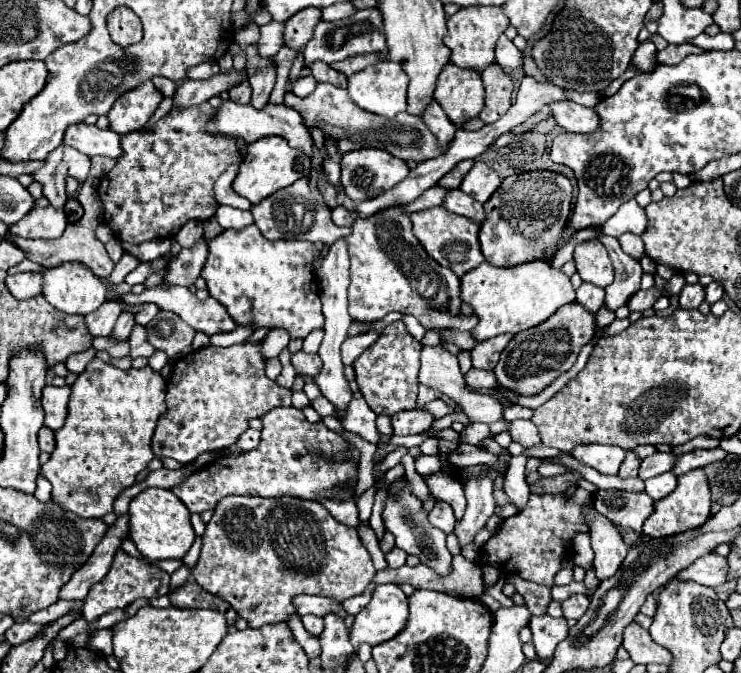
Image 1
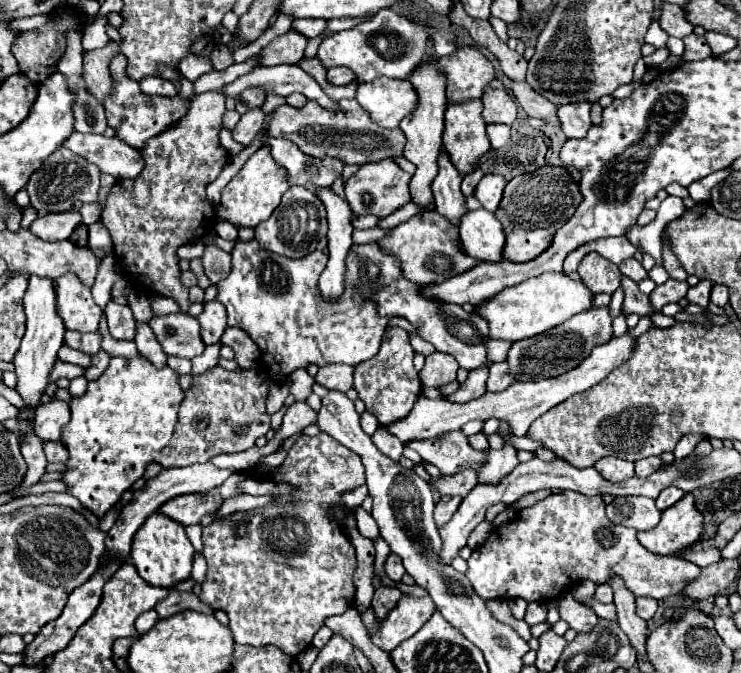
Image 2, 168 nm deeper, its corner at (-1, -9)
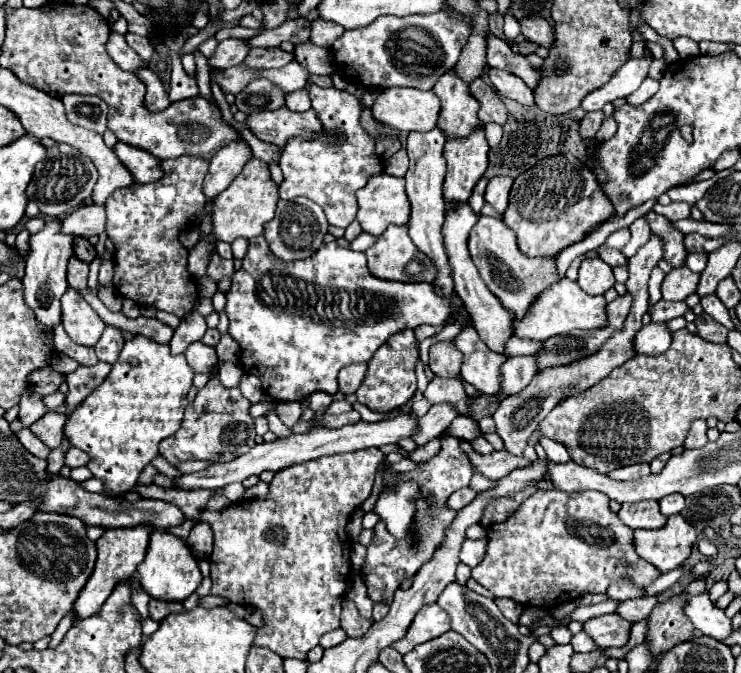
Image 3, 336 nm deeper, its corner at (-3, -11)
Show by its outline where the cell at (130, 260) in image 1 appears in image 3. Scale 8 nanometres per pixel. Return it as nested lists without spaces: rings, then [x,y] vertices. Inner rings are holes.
[[[106,326],[104,334],[102,334],[102,338],[96,342],[94,350],[96,350],[96,354],[98,354],[98,358],[100,358],[102,362],[114,364],[116,358],[118,358],[118,354],[120,354],[120,350],[122,350],[122,346],[124,346],[122,330],[116,328],[116,326]]]

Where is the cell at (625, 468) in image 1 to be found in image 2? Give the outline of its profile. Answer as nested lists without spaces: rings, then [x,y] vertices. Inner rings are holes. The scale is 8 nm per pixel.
[[[658,456],[654,458],[646,458],[646,460],[638,460],[636,462],[636,476],[650,476],[654,470],[658,470],[662,464],[662,460]]]

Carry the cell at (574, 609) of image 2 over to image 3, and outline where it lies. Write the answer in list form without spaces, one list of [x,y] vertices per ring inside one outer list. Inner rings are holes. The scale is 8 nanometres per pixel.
[[[618,614],[596,616],[584,622],[584,632],[602,648],[624,646],[630,634],[630,622]]]

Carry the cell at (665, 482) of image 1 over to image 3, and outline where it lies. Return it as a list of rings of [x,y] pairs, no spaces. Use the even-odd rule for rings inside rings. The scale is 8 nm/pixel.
[[[670,494],[660,500],[660,512],[664,516],[678,514],[682,508],[684,508],[684,496],[680,496],[680,494]]]

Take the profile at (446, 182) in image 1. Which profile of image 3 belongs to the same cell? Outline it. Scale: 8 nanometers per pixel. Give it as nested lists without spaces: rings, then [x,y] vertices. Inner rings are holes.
[[[480,178],[478,184],[476,184],[474,190],[472,190],[470,200],[468,200],[468,204],[472,206],[472,210],[474,210],[476,214],[480,214],[480,208],[484,206],[484,188],[486,188],[486,184],[488,184],[488,178]]]

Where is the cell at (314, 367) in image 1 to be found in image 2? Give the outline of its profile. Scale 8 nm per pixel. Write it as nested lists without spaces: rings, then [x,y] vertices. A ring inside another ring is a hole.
[[[330,364],[330,366],[324,366],[318,370],[316,382],[330,390],[348,392],[352,388],[352,372],[354,372],[354,368],[348,364]]]

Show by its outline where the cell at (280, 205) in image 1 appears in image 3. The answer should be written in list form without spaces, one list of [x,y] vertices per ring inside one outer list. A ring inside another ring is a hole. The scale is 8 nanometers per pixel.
[[[298,196],[296,200],[280,200],[274,220],[264,224],[264,238],[272,254],[284,262],[312,256],[322,246],[326,232],[328,232],[328,222],[322,208],[316,202],[302,196]]]

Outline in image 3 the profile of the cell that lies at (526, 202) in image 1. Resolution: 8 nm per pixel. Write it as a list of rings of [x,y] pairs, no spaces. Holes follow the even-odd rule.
[[[566,152],[540,160],[514,180],[502,220],[514,230],[520,252],[538,258],[560,254],[566,246],[580,242],[594,224],[608,220],[612,214],[612,202],[598,188],[592,170]]]

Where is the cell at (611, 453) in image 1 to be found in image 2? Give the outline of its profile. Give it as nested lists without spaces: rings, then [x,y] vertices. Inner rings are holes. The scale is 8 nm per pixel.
[[[606,456],[606,458],[598,460],[594,468],[596,468],[606,480],[610,480],[610,482],[628,480],[628,478],[634,476],[634,462],[620,460],[620,458],[616,458],[616,456]]]

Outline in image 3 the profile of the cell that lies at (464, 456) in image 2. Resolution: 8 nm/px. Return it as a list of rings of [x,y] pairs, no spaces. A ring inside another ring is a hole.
[[[460,440],[460,448],[464,448],[464,452],[468,452],[468,460],[472,460],[472,472],[482,474],[482,476],[486,476],[490,480],[498,480],[498,478],[506,476],[508,472],[512,472],[514,468],[530,464],[524,456],[512,456],[512,454],[508,454],[504,450],[482,456],[466,440]]]

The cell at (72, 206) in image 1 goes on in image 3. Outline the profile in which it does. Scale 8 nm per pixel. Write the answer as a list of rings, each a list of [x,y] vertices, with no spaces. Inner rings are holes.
[[[74,238],[74,254],[82,262],[92,262],[96,256],[96,248],[86,238]]]

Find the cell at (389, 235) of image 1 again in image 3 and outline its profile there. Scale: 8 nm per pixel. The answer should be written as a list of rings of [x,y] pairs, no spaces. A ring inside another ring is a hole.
[[[464,326],[456,338],[450,340],[452,346],[456,346],[464,354],[462,362],[462,378],[470,382],[476,390],[482,394],[498,396],[498,384],[500,384],[500,366],[504,364],[504,356],[498,352],[492,352],[486,348],[486,344],[480,340],[476,328]]]

